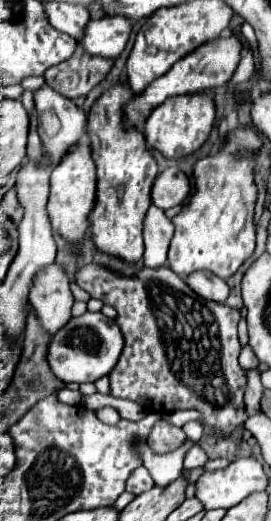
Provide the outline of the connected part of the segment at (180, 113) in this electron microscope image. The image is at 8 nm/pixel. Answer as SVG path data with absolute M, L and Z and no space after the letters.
M186 94L186 96L168 98L146 120L144 138L146 138L148 146L156 148L164 158L168 158L168 160L184 158L188 154L194 154L208 140L214 118L216 118L216 106L214 106L212 96Z

